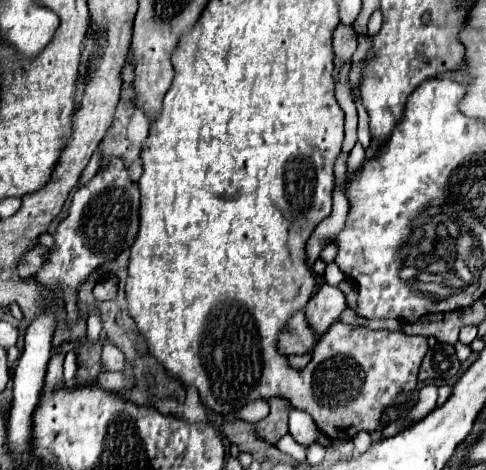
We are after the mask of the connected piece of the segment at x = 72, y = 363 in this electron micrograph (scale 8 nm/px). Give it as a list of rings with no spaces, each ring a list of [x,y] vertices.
[[[66,354],[66,360],[64,360],[64,380],[66,384],[74,384],[74,376],[76,376],[76,356],[74,354]]]

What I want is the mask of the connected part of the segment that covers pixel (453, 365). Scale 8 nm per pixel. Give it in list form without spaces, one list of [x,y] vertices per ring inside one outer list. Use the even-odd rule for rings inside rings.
[[[438,342],[424,356],[418,378],[422,382],[432,382],[432,380],[446,382],[446,380],[454,378],[458,374],[458,370],[460,370],[460,362],[456,358],[454,346],[444,344],[444,342]]]

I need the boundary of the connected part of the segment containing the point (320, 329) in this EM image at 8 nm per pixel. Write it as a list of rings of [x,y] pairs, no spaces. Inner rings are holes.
[[[322,284],[306,306],[306,318],[316,336],[322,336],[346,308],[344,292],[338,286]]]

